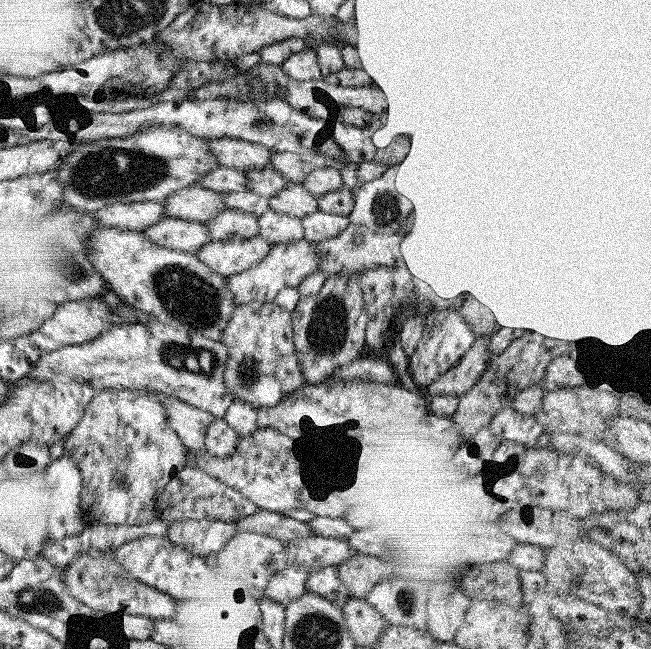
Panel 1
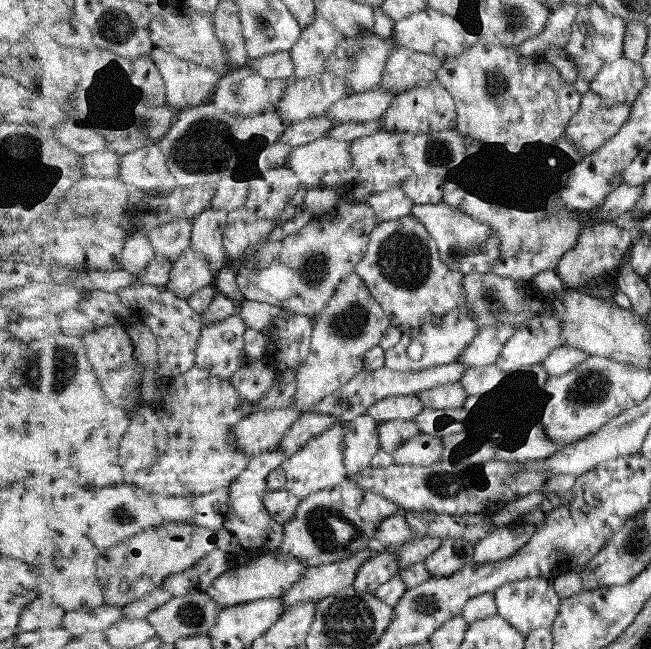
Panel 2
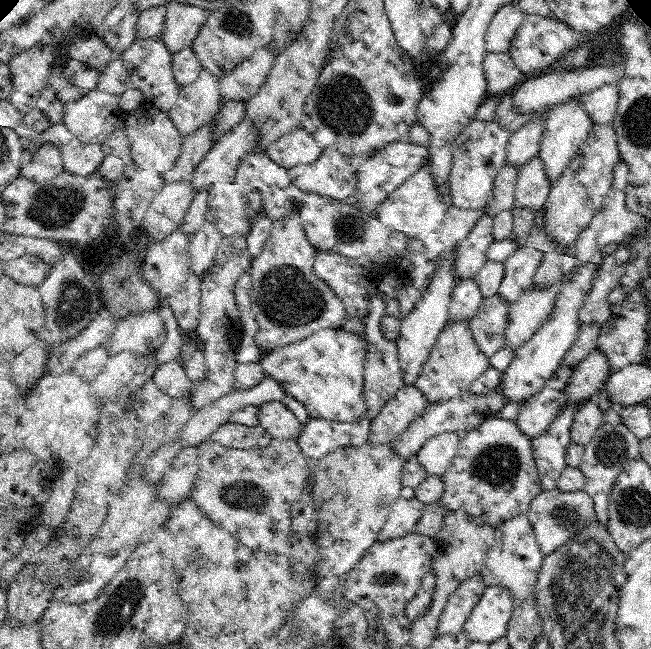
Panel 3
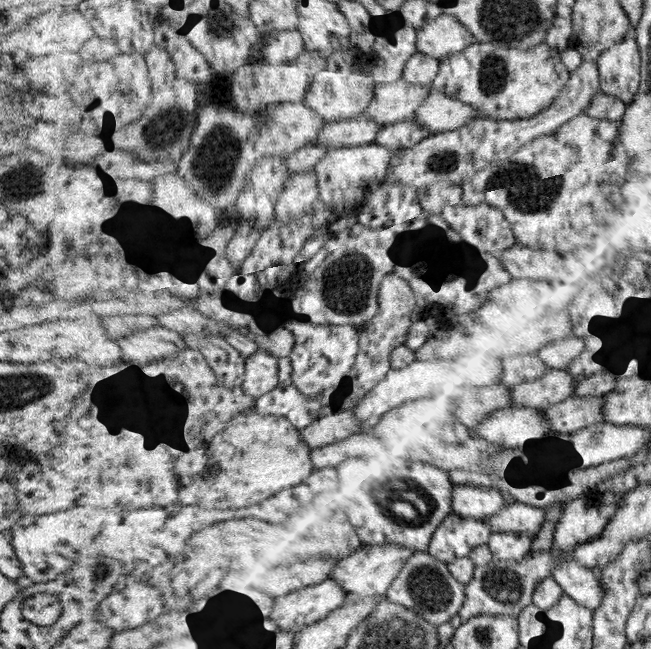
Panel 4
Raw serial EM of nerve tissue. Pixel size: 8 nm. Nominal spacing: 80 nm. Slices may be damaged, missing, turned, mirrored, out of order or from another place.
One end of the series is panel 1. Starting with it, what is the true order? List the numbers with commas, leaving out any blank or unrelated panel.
1, 2, 4, 3

